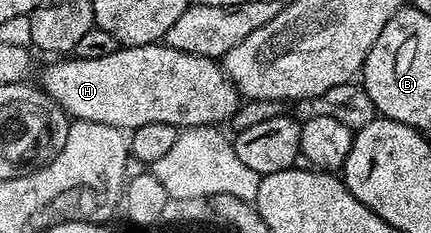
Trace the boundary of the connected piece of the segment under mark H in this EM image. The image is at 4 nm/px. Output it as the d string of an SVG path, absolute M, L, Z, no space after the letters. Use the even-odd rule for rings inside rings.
M163 42L147 43L141 47L120 47L115 50L109 55L100 55L97 59L64 57L59 61L52 61L52 64L41 73L38 86L73 120L98 121L102 125L114 125L121 129L151 123L165 123L178 129L214 127L227 124L240 108L240 92L228 80L223 66L215 59L182 53Z

